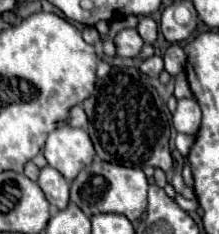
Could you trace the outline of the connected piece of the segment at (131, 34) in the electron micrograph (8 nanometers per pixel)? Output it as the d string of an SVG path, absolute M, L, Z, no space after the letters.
M121 29L115 35L115 47L119 57L137 57L143 47L143 39L137 29Z

